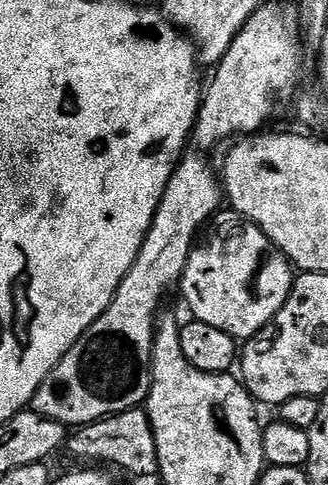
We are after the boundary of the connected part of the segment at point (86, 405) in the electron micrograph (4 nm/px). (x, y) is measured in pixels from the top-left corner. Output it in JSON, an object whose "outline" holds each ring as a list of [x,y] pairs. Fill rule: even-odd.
{"outline":[[[187,149],[168,180],[136,264],[124,276],[110,307],[84,331],[44,384],[40,384],[33,409],[67,428],[77,428],[145,403],[150,394],[150,361],[162,301],[182,281],[190,252],[196,245],[194,233],[198,226],[209,223],[223,202],[223,183],[215,168],[210,167],[204,155]]]}

